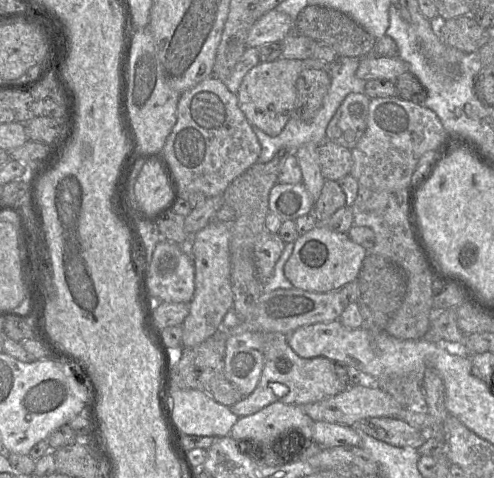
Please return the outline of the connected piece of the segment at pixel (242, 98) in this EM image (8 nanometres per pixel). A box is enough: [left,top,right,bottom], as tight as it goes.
[237,57,303,136]

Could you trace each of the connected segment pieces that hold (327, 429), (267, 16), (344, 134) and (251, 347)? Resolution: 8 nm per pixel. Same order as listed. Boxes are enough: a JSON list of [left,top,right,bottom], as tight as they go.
[[313,422,361,447],[248,8,295,48],[327,93,369,150],[224,332,263,397]]

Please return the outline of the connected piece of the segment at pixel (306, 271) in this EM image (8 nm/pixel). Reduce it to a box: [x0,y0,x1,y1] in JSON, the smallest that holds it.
[284,223,368,292]

